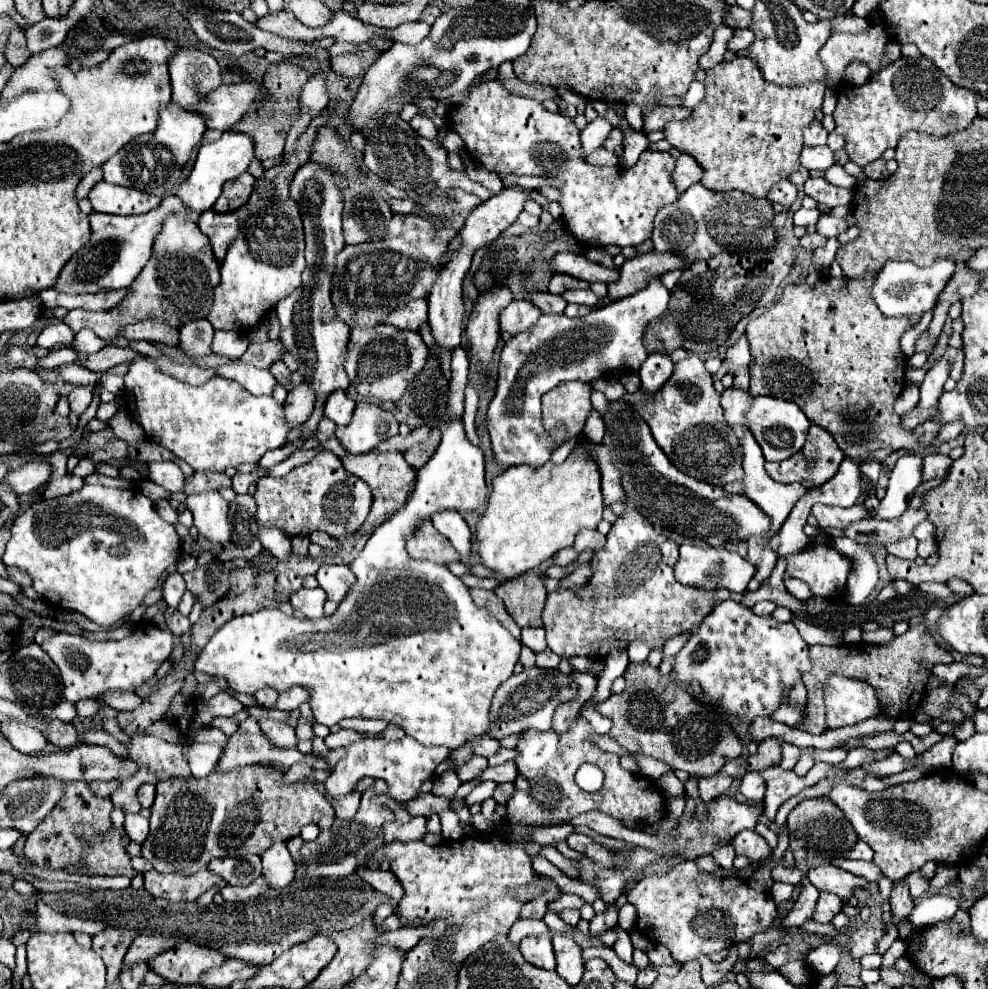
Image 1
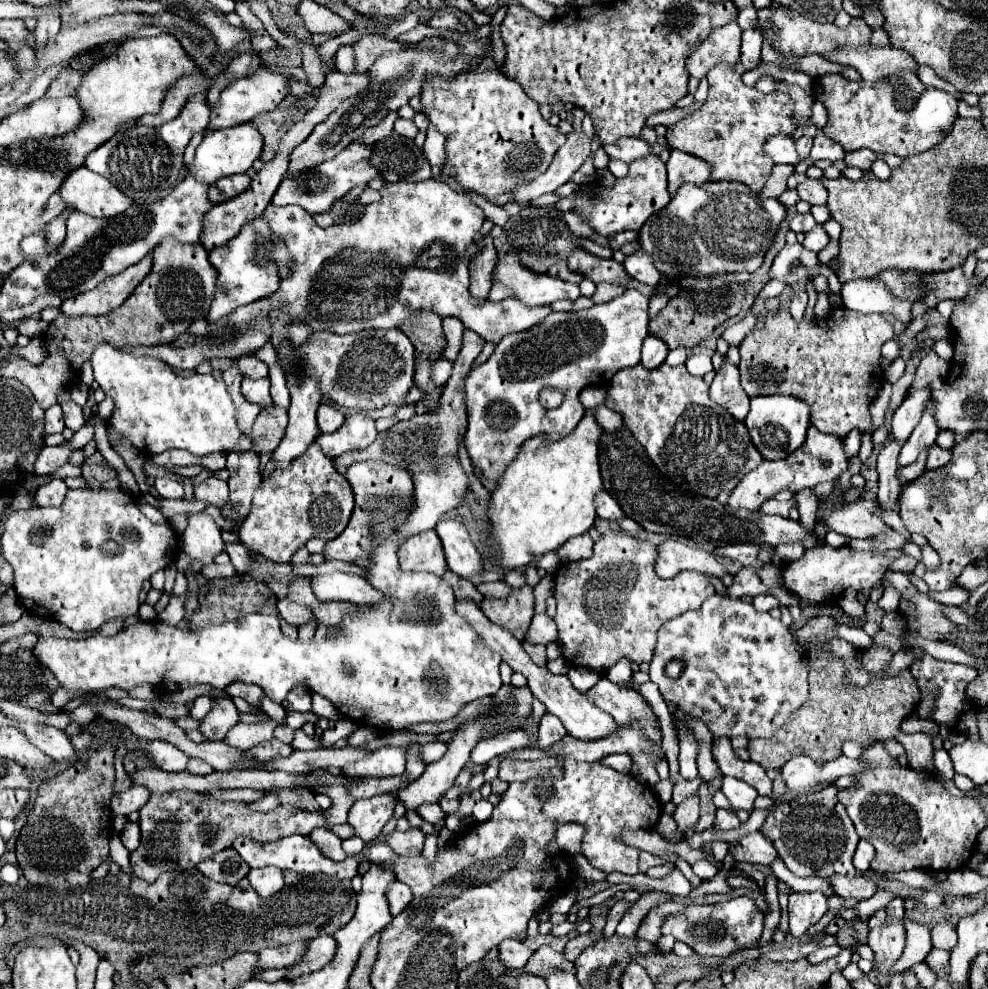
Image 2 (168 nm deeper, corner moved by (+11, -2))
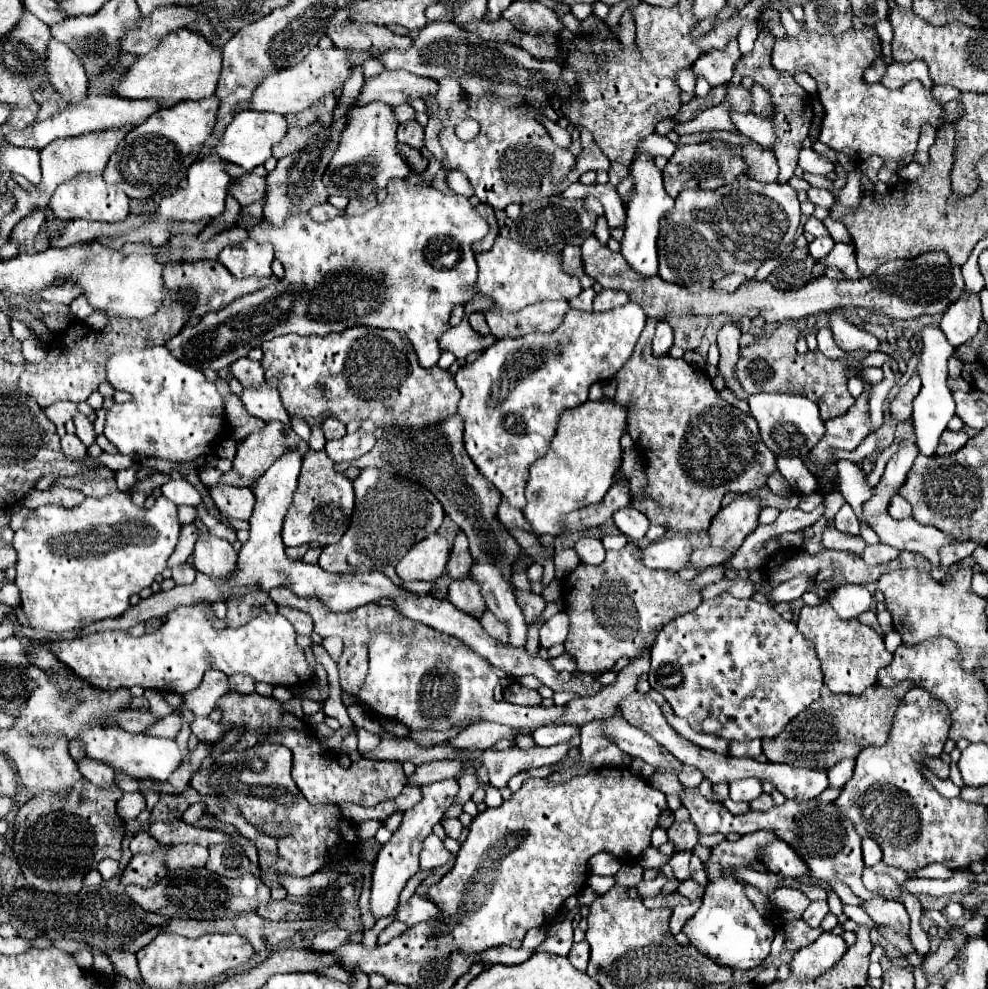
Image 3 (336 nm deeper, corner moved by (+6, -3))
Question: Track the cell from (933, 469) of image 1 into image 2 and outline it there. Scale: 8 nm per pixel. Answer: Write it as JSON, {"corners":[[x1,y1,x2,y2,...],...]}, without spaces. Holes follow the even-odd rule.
{"corners":[[932,445,928,449,928,463,926,463,926,469,938,469,938,467,944,467,952,457,952,451,950,449,942,449,938,445]]}

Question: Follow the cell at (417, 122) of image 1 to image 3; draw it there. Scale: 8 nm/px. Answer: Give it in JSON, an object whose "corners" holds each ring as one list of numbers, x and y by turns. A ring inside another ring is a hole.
{"corners":[[415,120,399,124,397,140,403,142,403,144,409,144,413,148,421,148,423,146,423,126,417,124]]}

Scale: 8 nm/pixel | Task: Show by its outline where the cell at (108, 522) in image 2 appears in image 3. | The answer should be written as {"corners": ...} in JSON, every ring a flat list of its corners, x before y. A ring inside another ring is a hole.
{"corners":[[119,490,105,496,105,498,85,498,75,508,63,508,63,506,55,506,55,504,39,506,37,510,31,512,31,516,25,520,25,524,19,530,15,530,15,538,13,538,13,548,19,554,19,560,17,560,17,566,15,566,15,570,17,570,15,584,21,592,21,608,23,608,25,616,29,618,29,622,35,630,45,630,45,632,53,632,53,634,61,634,61,632,73,630,73,628,85,628,85,626,89,626,93,622,99,622,99,620,105,620,105,618,119,618,121,614,125,614,129,610,129,606,131,606,129,598,133,594,139,594,143,588,151,586,155,582,155,576,165,570,167,558,175,550,179,532,181,532,181,524,177,520,177,506,171,500,167,500,165,496,159,496,155,506,149,508,149,510,135,506,131,496,125,494,125,492,119,492]]}

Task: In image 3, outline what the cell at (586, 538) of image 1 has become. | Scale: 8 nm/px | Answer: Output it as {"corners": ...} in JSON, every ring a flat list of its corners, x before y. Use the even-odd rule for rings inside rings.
{"corners":[[587,534,577,540,575,552,577,552,579,560,585,562,585,564,601,564,603,558,605,558,605,548,603,548,601,540,587,536]]}

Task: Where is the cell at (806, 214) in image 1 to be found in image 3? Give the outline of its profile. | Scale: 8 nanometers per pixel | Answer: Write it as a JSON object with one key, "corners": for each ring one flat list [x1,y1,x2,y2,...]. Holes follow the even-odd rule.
{"corners":[[809,216,809,220,805,222,805,232,809,232,809,234,813,234,815,238,819,238,819,236,827,236,827,228,823,226,823,222,821,220,817,220,815,216]]}

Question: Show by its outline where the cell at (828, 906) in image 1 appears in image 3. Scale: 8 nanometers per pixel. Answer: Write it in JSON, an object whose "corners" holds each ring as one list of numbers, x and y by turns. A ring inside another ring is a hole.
{"corners":[[817,900,817,902,811,902,809,908,803,912,803,920,805,920,811,928,817,928,817,926,821,924,821,920,825,918,827,912,829,912,827,900]]}

